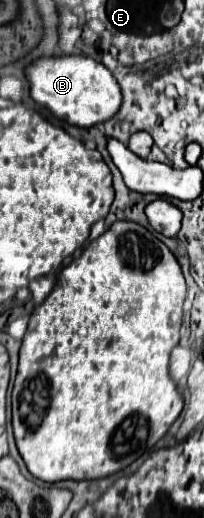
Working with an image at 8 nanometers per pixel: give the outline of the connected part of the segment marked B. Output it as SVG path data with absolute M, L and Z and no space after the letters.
M41 57L27 69L27 77L31 85L31 97L39 105L45 105L59 119L65 119L77 127L95 127L113 119L123 103L121 85L113 73L91 57Z

